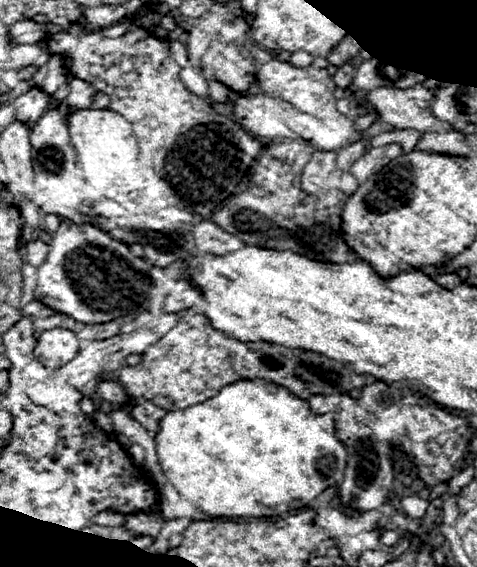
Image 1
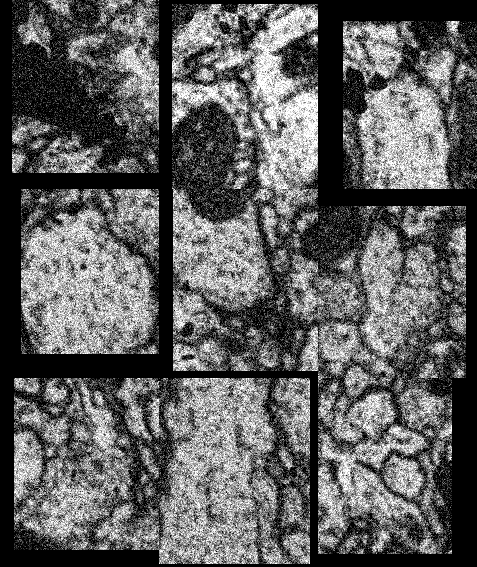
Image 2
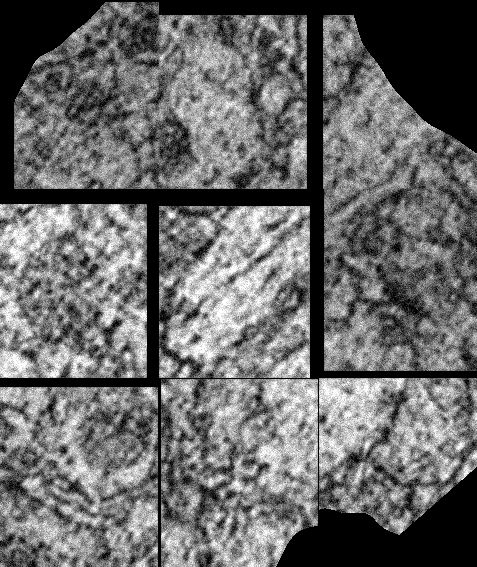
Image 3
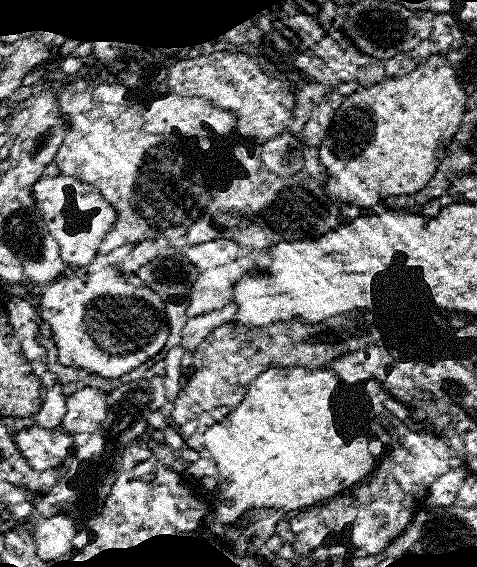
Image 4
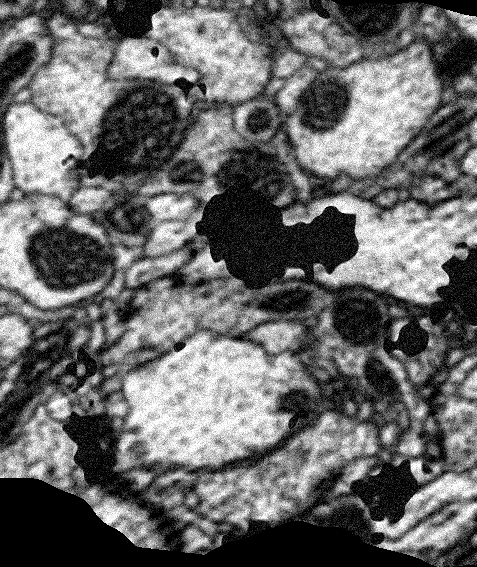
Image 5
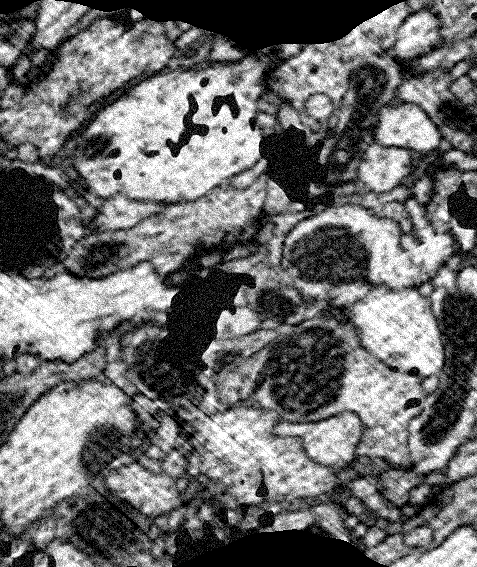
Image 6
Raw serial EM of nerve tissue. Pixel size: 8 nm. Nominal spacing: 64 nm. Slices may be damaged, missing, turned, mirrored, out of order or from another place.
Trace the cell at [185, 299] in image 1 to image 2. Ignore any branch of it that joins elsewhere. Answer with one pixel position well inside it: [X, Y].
[385, 60]

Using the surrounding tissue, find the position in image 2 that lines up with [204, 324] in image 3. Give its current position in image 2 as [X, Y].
[397, 129]

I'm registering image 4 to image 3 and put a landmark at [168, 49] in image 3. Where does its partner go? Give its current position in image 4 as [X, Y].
[409, 54]

